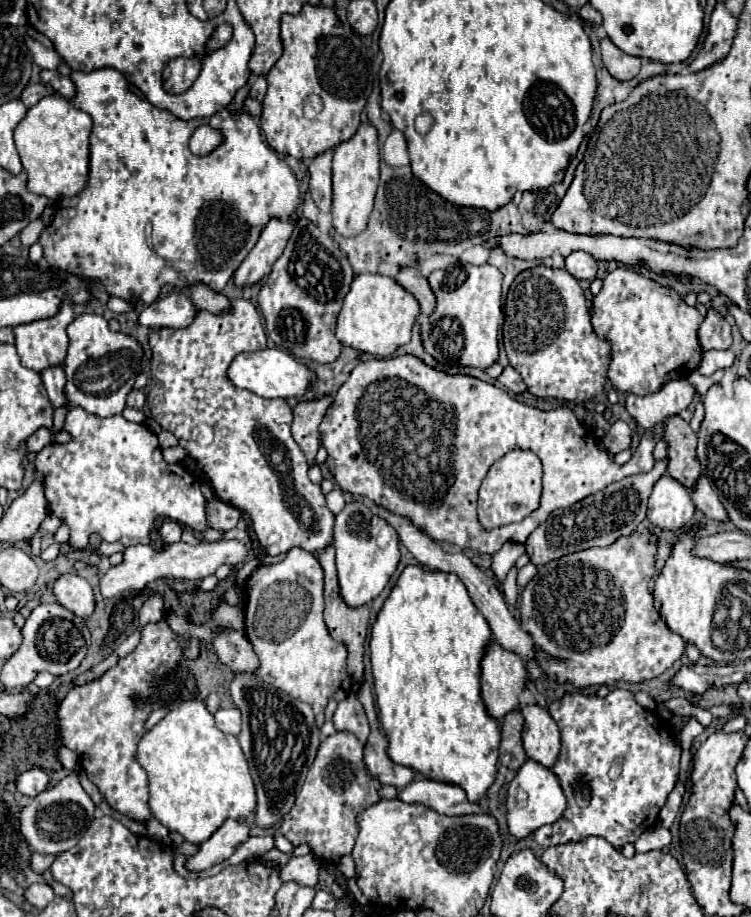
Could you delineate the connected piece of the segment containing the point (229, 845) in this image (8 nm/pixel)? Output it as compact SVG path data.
M225 822L207 842L201 844L199 852L187 860L189 870L207 870L223 860L227 860L241 842L251 836L251 826L247 822Z

